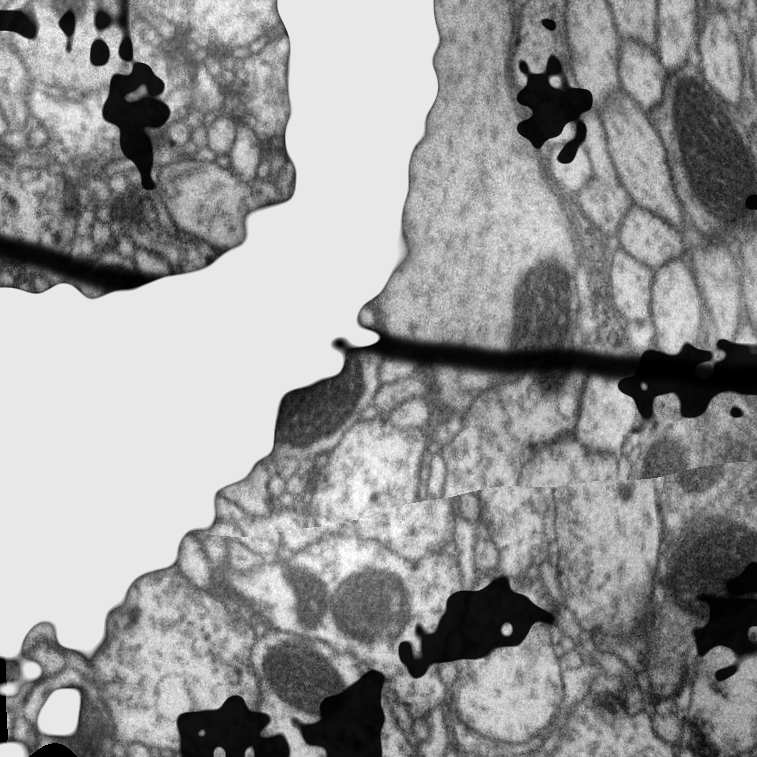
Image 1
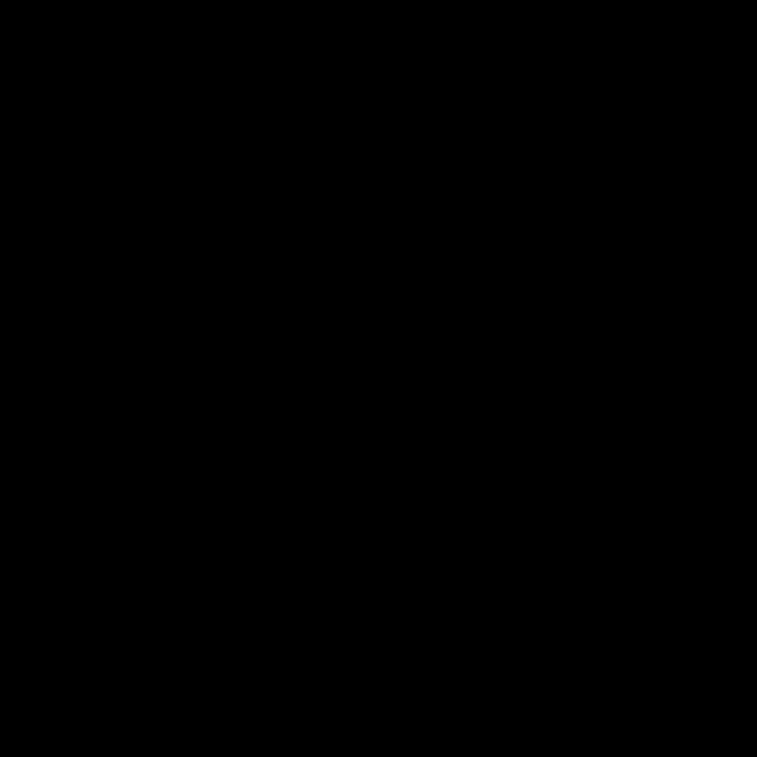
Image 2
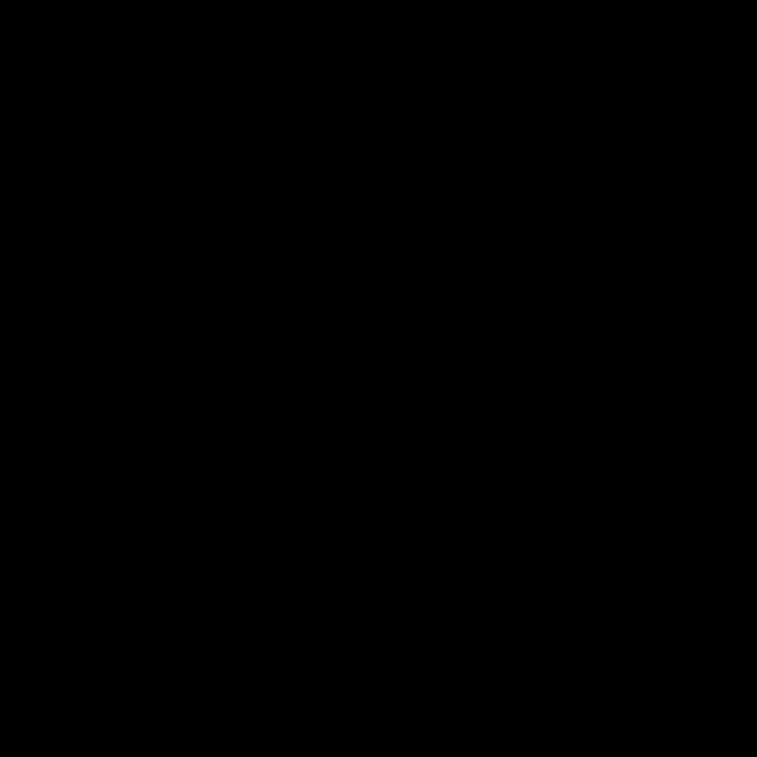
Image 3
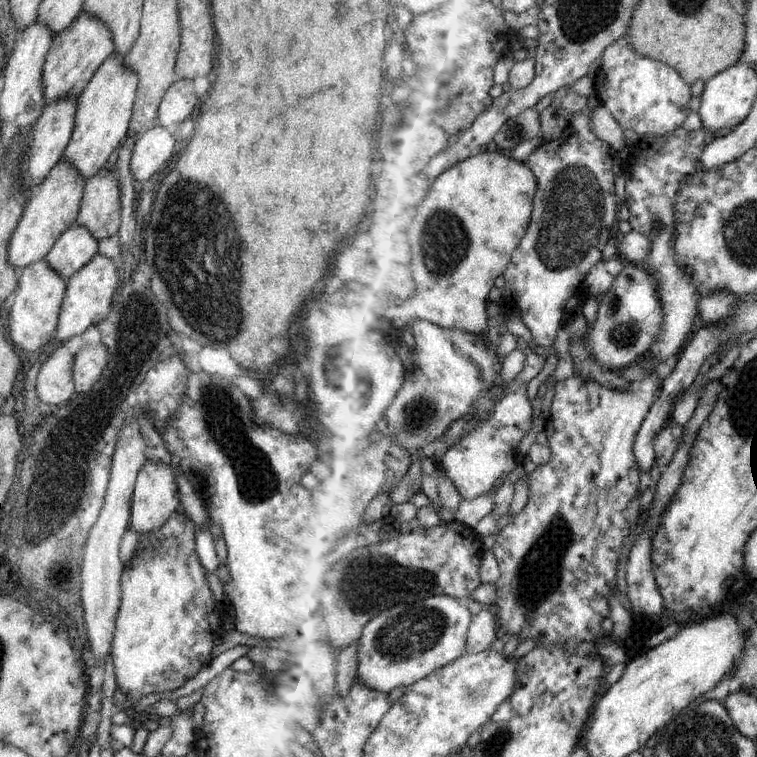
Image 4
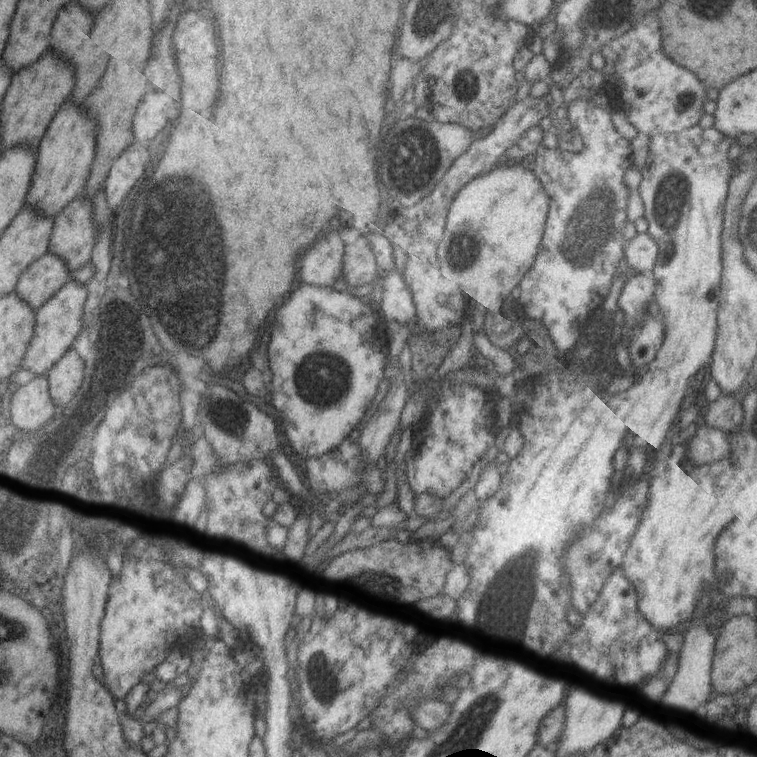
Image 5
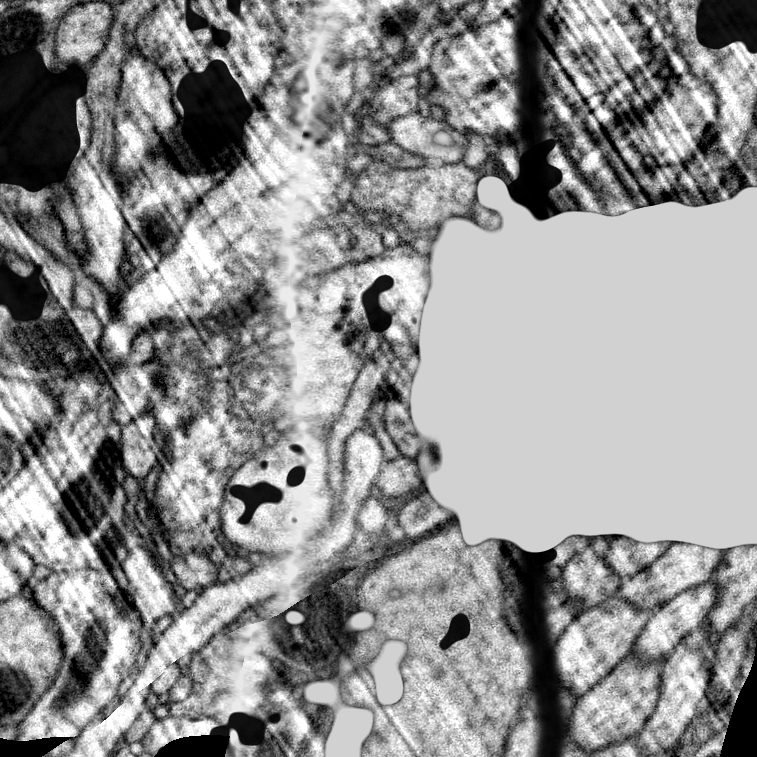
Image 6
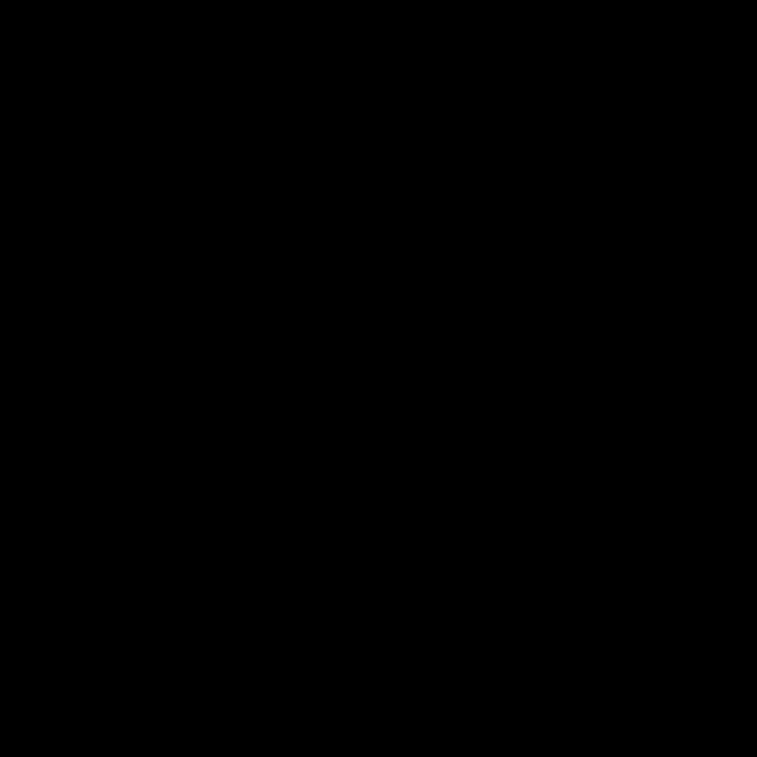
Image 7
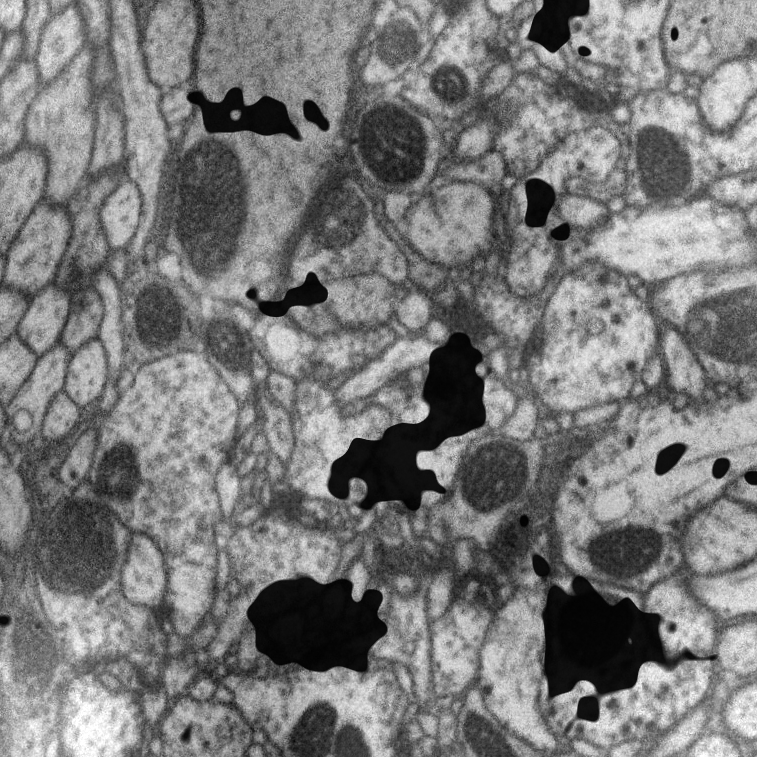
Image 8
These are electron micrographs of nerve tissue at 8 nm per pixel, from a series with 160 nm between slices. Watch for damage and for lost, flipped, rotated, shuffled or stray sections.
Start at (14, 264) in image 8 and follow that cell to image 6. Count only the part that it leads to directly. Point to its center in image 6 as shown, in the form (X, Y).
(600, 637)

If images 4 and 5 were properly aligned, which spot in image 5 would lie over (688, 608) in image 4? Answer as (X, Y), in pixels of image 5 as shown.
(667, 609)

